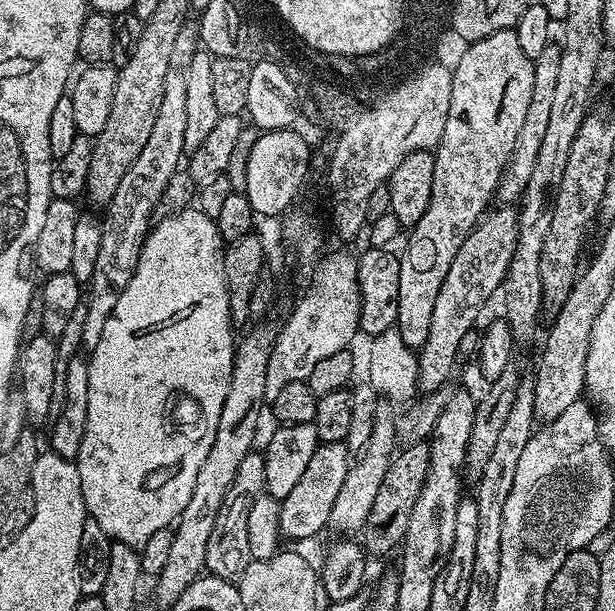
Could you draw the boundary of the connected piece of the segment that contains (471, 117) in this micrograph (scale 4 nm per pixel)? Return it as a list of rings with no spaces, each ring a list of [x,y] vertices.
[[[516,30],[491,33],[491,37],[483,37],[464,49],[466,51],[457,59],[457,67],[452,68],[451,109],[447,109],[447,125],[443,125],[443,137],[437,142],[433,157],[435,181],[431,185],[431,201],[427,201],[427,213],[423,213],[408,232],[409,248],[405,255],[403,251],[399,269],[399,313],[395,326],[410,349],[419,349],[423,341],[427,341],[435,297],[439,297],[443,277],[447,277],[447,269],[451,269],[451,261],[455,261],[455,253],[459,253],[463,241],[494,202],[501,175],[509,164],[519,129],[523,126],[527,105],[531,105],[531,88],[535,85],[533,60],[523,53]]]

